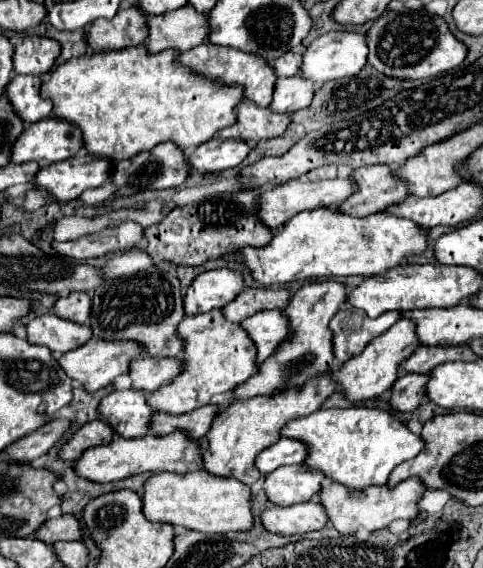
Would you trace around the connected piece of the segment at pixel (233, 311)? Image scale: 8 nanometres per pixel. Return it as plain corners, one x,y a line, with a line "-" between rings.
244,288
232,304
224,306
224,316
230,322
242,322
248,316
268,310
268,308
278,308
284,310
288,306
292,292
288,288

